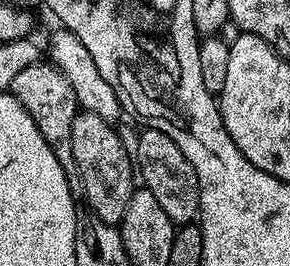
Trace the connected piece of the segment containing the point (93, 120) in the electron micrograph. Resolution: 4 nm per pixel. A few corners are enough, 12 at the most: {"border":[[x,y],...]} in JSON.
{"border":[[80,112],[73,159],[82,196],[118,227],[137,188],[112,122]]}

